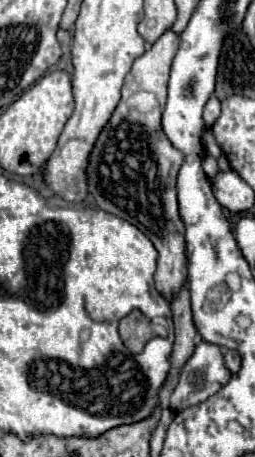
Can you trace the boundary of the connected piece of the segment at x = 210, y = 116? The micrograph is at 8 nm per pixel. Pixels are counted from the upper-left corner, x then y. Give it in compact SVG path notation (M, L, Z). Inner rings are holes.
M211 96L209 102L205 104L205 110L203 110L203 120L205 120L205 128L211 128L215 124L215 120L219 118L219 112L221 112L221 102Z

